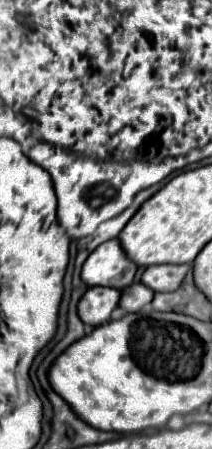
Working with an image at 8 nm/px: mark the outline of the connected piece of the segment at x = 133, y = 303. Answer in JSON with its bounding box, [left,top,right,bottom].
[119,284,153,312]

